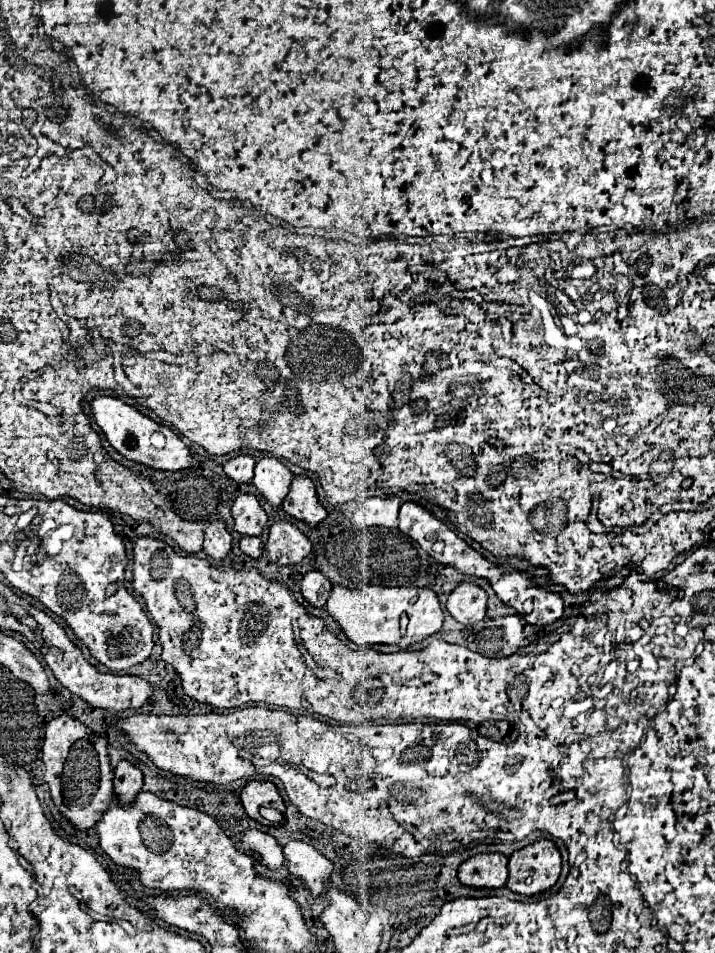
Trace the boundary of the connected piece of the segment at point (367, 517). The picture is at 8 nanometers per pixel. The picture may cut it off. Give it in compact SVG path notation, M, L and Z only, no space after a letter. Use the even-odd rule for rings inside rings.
M373 496L367 498L357 512L353 514L353 524L367 528L367 526L385 526L393 528L397 526L397 514L399 514L399 498L397 496Z

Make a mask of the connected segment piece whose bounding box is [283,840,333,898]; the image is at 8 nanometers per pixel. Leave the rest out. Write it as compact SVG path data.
M291 840L287 846L283 846L283 854L289 872L303 880L315 898L325 892L333 864L315 846L301 840Z

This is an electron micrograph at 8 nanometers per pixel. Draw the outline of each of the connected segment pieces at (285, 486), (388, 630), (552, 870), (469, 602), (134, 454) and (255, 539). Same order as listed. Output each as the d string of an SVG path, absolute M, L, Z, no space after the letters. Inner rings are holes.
M265 456L265 458L257 460L257 464L255 464L253 484L259 490L259 494L263 494L267 498L267 502L271 506L281 506L283 498L289 492L291 478L293 478L291 470L275 456Z
M335 584L333 590L331 590L331 596L327 600L327 610L329 614L339 622L339 626L343 628L343 632L357 644L361 646L373 646L373 644L399 644L403 648L407 648L409 644L415 644L415 642L421 642L425 640L429 634L433 632L439 632L441 630L441 624L443 624L443 610L439 606L439 598L433 590L429 588L417 588L417 586L363 586L363 588L357 588L357 590L349 590L347 586L341 586L341 584ZM401 616L407 616L409 618L409 624L407 624L407 634L403 636L401 634L401 628L399 628L399 618Z
M541 838L509 856L507 886L519 894L539 894L549 890L561 874L561 854L557 846Z
M461 582L455 590L451 590L447 600L447 610L457 622L473 626L475 622L485 618L487 592L477 584Z
M99 394L91 400L91 410L93 410L93 418L95 418L97 426L105 432L111 446L125 458L145 464L145 466L151 466L151 468L169 470L169 472L183 470L183 468L191 466L189 448L183 444L183 440L169 426L157 424L155 420L141 414L137 408L125 404L121 398Z
M243 536L241 542L239 542L239 546L251 558L259 558L261 552L263 552L263 544L261 544L259 536Z

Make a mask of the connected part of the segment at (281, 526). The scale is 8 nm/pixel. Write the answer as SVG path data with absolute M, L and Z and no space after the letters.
M277 520L269 526L267 554L281 566L301 562L311 552L311 540L289 520Z

